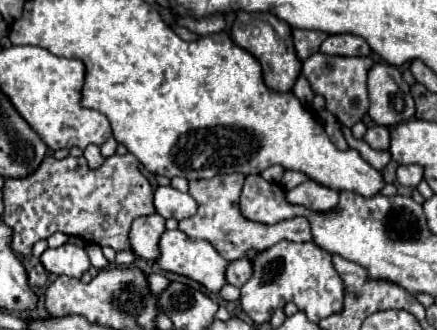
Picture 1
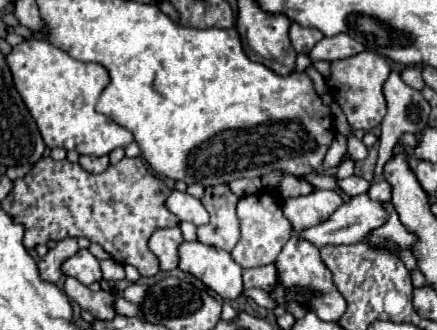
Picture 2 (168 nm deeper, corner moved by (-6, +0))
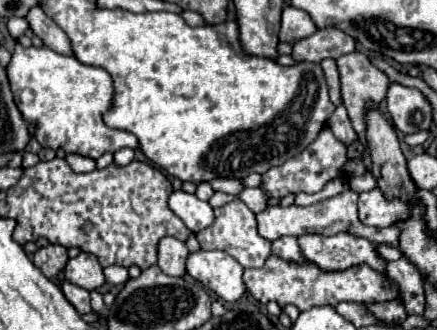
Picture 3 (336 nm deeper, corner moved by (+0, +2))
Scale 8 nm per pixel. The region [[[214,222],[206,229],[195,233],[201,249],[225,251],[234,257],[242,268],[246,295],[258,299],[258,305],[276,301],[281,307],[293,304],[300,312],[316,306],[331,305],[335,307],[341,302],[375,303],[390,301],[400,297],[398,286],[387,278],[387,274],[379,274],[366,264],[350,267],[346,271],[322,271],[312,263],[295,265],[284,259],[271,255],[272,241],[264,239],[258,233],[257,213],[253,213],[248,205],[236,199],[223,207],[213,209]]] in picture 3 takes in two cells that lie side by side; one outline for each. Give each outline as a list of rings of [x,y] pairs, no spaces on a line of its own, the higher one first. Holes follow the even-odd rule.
[[[236,199],[223,207],[213,209],[214,222],[206,229],[195,233],[201,249],[225,251],[234,257],[242,268],[263,267],[264,262],[271,257],[272,241],[264,239],[258,233],[257,213],[253,213],[248,205]]]
[[[271,255],[264,262],[263,267],[244,268],[243,282],[246,295],[252,295],[258,299],[258,305],[265,305],[270,301],[276,301],[281,307],[293,304],[298,307],[300,312],[312,309],[316,306],[331,305],[335,307],[341,302],[375,303],[390,301],[400,297],[398,286],[387,278],[387,274],[379,274],[366,264],[350,267],[346,271],[322,271],[318,270],[312,263],[304,265],[295,265],[288,263],[284,259]]]

